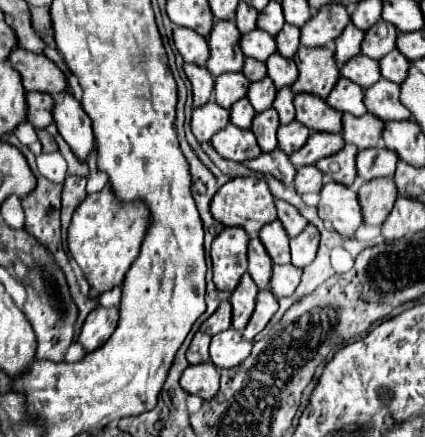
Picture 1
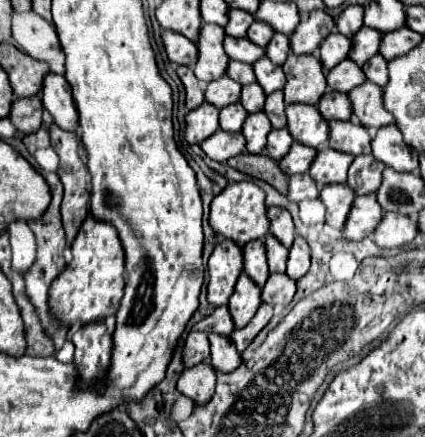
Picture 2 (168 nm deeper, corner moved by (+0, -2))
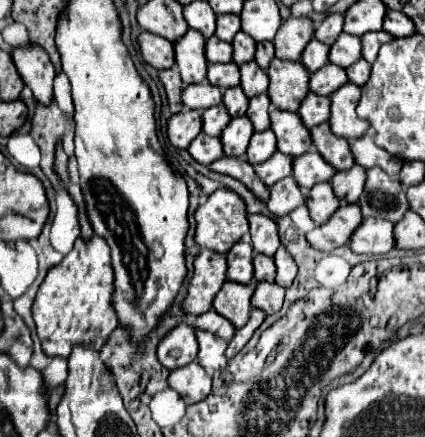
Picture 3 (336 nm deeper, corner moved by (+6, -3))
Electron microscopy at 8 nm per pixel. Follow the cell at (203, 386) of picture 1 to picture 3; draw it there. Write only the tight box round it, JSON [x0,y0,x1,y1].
[168,362,212,404]

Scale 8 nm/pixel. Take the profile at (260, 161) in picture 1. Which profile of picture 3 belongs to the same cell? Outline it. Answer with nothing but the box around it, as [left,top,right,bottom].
[208,156,268,202]

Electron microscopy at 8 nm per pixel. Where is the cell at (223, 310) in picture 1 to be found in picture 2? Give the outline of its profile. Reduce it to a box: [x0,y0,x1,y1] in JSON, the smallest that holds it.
[192,307,234,335]

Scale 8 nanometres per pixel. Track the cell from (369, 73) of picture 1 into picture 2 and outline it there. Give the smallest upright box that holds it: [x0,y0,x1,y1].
[326,59,366,93]

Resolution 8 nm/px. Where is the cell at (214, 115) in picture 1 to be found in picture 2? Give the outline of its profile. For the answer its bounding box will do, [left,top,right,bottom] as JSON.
[186,103,220,145]

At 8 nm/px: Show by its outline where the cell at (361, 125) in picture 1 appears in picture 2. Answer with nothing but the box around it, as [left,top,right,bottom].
[330,121,372,155]

